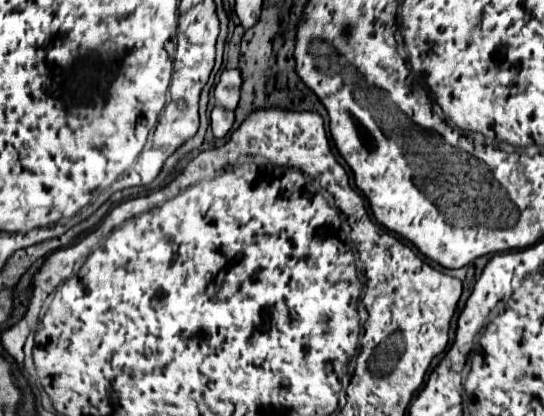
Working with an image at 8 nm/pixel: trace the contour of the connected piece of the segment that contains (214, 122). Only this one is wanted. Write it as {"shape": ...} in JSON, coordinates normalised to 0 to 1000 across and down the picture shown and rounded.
{"shape":[[[393,255],[390,269],[386,269],[386,308],[393,317],[397,332],[408,332],[423,317],[430,298],[430,269],[426,264],[415,264],[408,255]]]}

